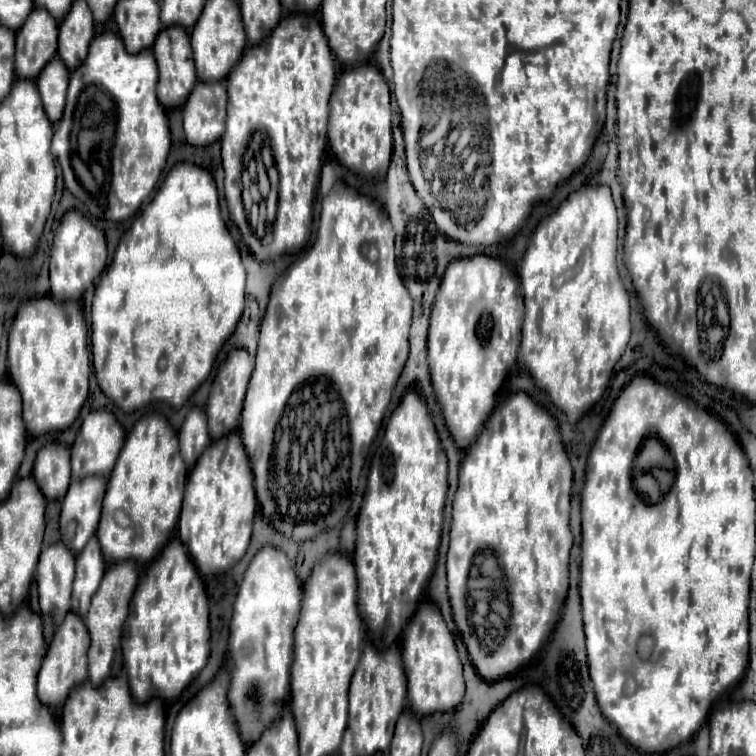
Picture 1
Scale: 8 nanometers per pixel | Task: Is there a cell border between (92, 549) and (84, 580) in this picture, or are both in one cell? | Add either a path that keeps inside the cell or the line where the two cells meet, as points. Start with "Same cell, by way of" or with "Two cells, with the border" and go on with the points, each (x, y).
Same cell, by way of (87, 581)

